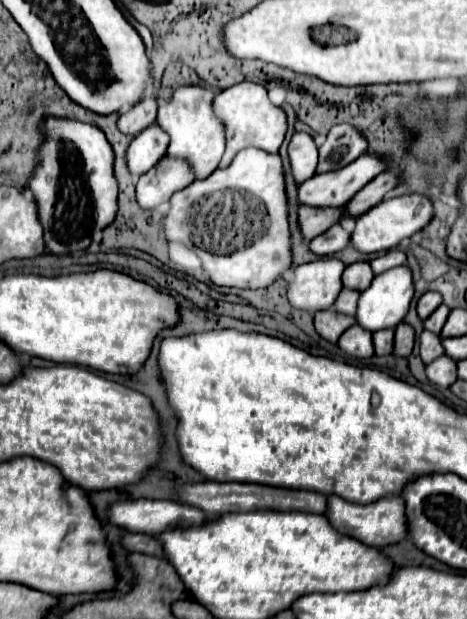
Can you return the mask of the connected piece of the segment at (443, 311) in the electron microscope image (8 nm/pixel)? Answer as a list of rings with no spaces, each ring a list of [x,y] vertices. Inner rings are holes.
[[[440,304],[440,306],[424,320],[424,328],[430,330],[430,332],[434,332],[436,336],[440,336],[440,330],[442,330],[446,318],[448,318],[448,312],[450,312],[450,308],[448,308],[446,304]]]

